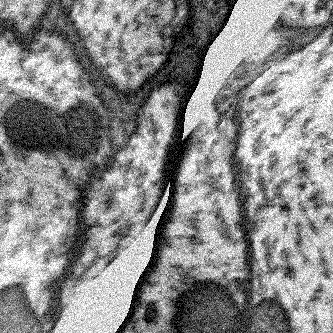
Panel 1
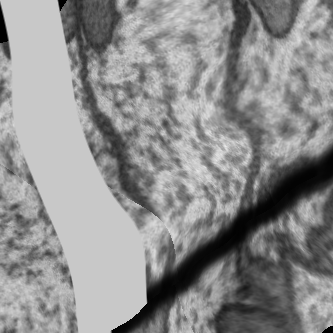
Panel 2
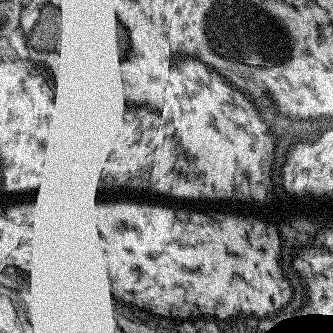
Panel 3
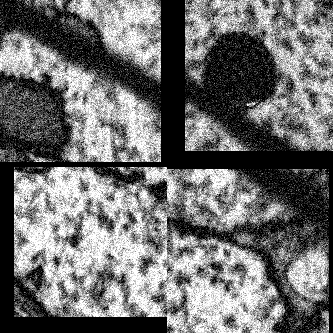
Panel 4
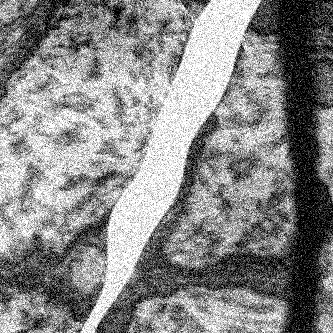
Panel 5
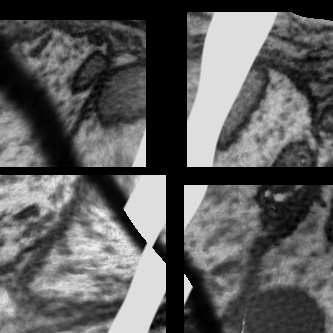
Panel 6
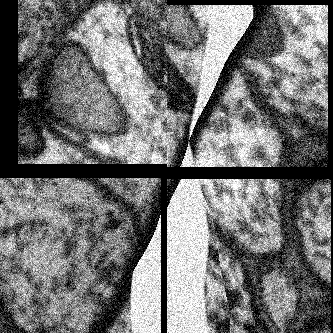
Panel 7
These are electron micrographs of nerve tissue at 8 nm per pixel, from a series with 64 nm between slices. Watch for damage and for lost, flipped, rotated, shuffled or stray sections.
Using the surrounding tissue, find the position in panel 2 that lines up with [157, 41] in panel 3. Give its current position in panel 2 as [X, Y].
[304, 84]

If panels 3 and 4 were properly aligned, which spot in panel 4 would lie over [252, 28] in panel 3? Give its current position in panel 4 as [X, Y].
[248, 66]

